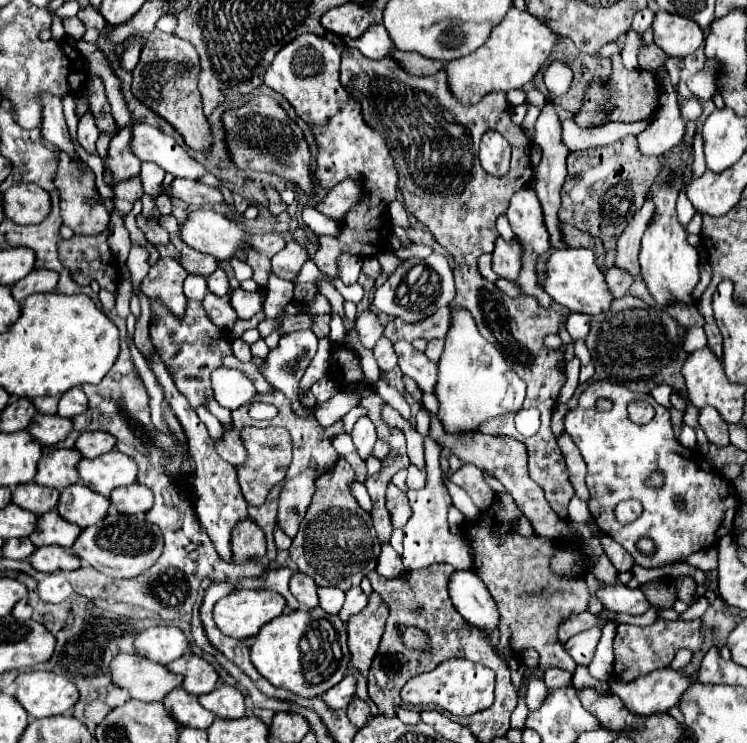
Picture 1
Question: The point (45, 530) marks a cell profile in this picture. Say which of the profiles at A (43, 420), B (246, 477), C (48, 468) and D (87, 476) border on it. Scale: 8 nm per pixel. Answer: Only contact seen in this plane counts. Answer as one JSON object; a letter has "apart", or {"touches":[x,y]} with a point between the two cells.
{"A":"apart","B":"apart","C":"apart","D":"apart"}

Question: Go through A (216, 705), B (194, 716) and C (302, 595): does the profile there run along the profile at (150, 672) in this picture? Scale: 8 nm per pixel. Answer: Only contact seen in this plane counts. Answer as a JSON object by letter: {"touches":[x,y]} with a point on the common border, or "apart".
{"A":"apart","B":{"touches":[170,691]},"C":"apart"}

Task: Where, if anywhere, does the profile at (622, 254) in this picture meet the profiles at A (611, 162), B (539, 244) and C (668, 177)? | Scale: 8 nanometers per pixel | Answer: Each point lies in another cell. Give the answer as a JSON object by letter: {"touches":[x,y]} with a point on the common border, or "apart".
{"A":{"touches":[628,221]},"B":"apart","C":{"touches":[643,234]}}

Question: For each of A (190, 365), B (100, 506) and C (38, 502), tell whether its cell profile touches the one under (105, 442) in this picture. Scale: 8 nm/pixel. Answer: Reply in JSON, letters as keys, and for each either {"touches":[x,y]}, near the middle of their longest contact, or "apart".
{"A":"apart","B":"apart","C":"apart"}

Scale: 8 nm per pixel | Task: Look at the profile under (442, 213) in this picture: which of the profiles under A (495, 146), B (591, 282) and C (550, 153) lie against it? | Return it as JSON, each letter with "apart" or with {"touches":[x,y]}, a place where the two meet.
{"A":{"touches":[510,153]},"B":{"touches":[564,306]},"C":{"touches":[532,175]}}

